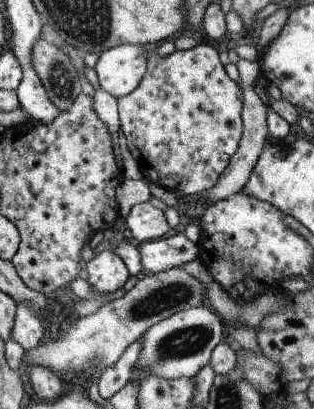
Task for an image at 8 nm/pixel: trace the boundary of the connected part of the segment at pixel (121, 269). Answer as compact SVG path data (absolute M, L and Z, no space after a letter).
M103 249L84 267L87 283L99 294L113 293L116 289L127 287L132 281L123 261L111 250Z

